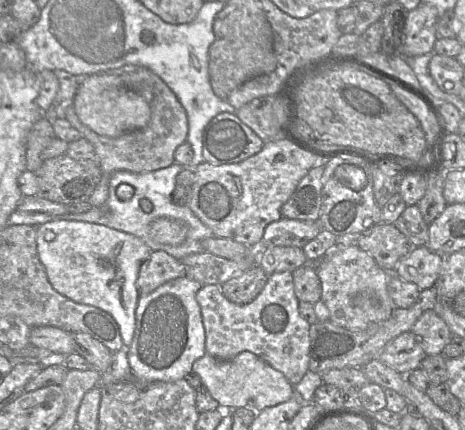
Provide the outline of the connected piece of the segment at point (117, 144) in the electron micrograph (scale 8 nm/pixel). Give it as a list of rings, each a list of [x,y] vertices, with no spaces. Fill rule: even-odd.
[[[125,65],[106,72],[119,78],[127,88],[140,94],[148,102],[151,117],[144,128],[111,138],[99,135],[84,125],[75,112],[73,101],[62,106],[60,114],[92,143],[99,157],[102,173],[109,176],[109,178],[113,172],[119,170],[145,173],[172,165],[175,162],[177,147],[186,141],[188,135],[186,111],[174,92],[158,75],[143,66]]]

